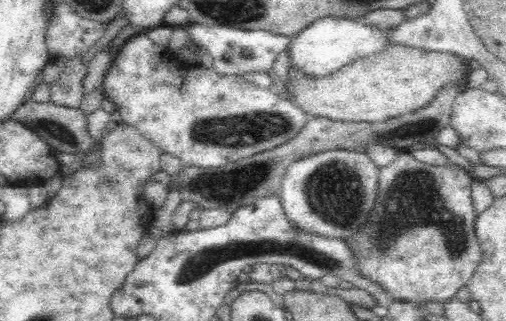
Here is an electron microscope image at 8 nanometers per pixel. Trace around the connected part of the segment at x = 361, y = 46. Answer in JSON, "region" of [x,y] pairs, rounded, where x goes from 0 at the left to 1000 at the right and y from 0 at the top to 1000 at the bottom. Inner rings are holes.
{"region":[[[638,53],[579,112],[565,153],[573,215],[585,215],[611,240],[642,240],[706,181],[733,178],[775,140],[745,84],[686,56]]]}

